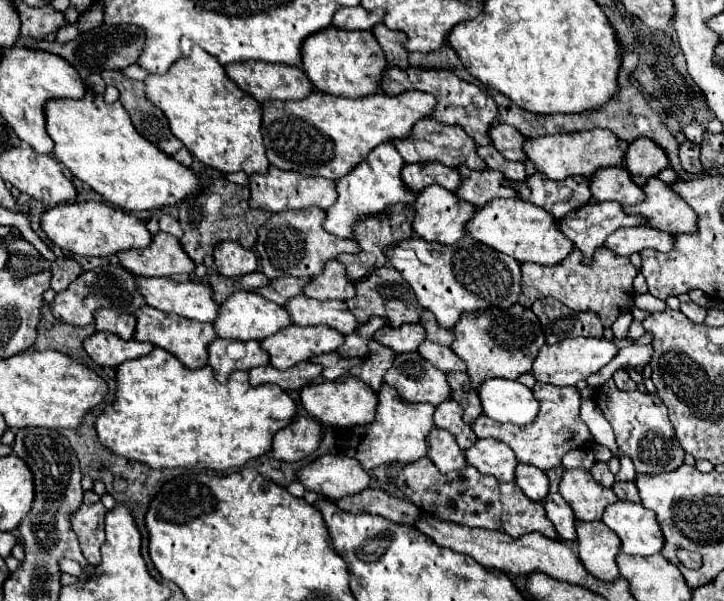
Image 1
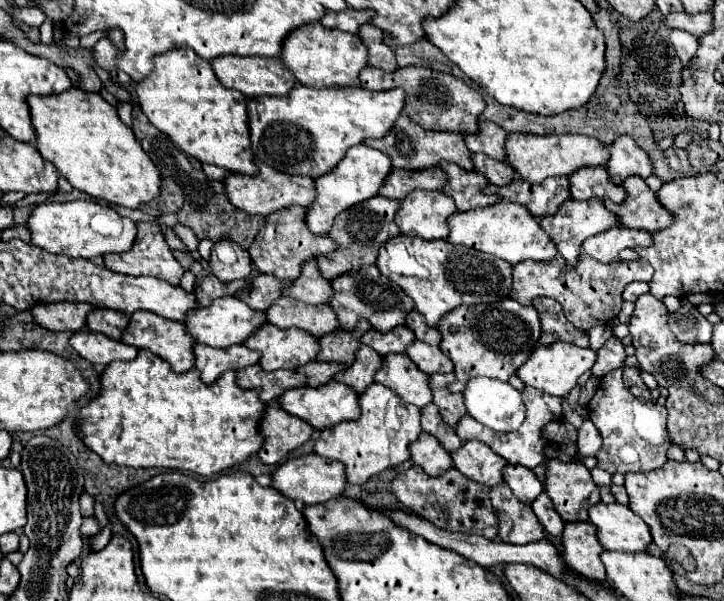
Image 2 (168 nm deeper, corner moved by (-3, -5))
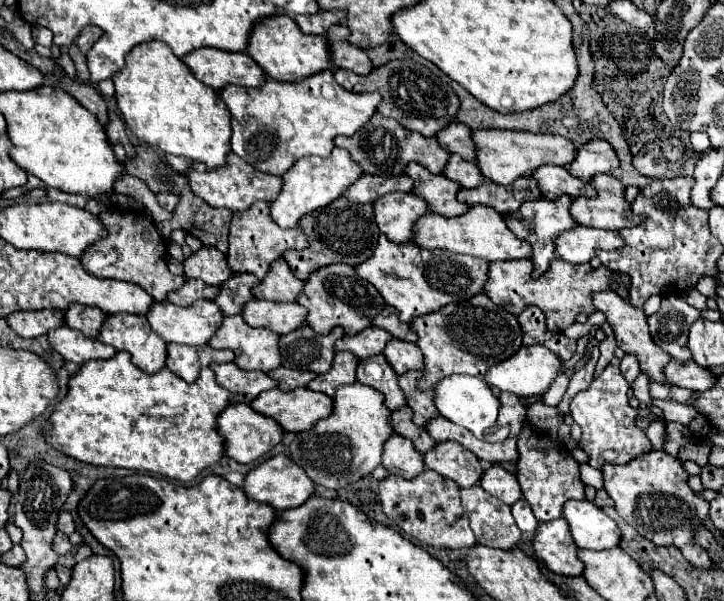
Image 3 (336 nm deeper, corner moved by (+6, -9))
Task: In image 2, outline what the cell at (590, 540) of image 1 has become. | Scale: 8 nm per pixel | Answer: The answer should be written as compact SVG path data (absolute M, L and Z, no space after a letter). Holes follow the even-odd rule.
M589 521L565 523L561 547L561 557L569 569L593 581L605 581L605 569L599 557L603 547L599 545L595 527Z

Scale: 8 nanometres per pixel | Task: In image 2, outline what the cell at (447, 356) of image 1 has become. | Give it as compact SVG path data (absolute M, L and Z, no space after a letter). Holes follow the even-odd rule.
M413 341L405 349L405 355L427 375L453 373L453 365L451 365L449 357L445 357L445 353L441 353L441 349L427 345L423 341Z

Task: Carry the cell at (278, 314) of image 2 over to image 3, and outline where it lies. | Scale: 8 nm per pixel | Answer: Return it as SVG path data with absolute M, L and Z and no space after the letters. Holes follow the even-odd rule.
M248 301L242 309L242 317L252 327L270 327L272 331L286 335L306 325L306 309L298 303L278 301Z

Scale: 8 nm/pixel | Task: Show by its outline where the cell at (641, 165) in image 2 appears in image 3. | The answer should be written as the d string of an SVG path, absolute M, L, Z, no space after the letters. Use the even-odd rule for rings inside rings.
M594 139L584 147L578 147L578 161L568 167L574 177L582 181L592 181L598 173L612 173L620 167L620 159L612 145L602 139Z

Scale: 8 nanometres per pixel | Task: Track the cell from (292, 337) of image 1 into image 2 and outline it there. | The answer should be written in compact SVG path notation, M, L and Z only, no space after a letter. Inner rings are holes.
M267 323L259 333L253 333L247 341L243 341L249 349L261 353L259 365L265 371L275 369L299 369L301 365L315 359L319 353L319 345L313 335L303 329L279 329Z

